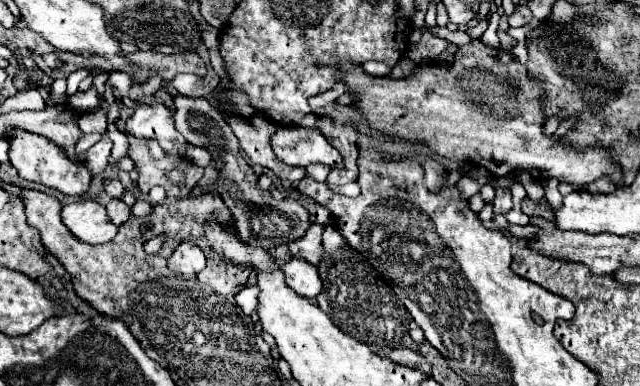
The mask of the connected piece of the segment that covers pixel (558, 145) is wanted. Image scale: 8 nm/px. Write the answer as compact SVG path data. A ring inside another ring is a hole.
M474 40L468 46L462 46L456 52L454 64L446 70L438 64L428 64L428 66L418 66L416 74L410 78L372 78L364 74L360 66L342 66L344 82L348 84L350 92L356 92L356 106L364 112L370 114L370 128L382 130L384 134L390 136L402 136L412 142L424 142L436 154L452 158L452 160L472 160L480 166L486 166L492 176L506 176L514 172L516 168L528 170L534 180L542 182L546 178L558 178L562 184L576 184L576 186L586 186L598 178L608 178L616 188L622 188L622 166L612 158L610 150L602 146L592 146L592 148L574 148L570 142L564 138L554 138L546 136L544 132L544 122L546 116L542 112L542 96L544 92L538 90L536 82L528 76L528 70L524 64L520 64L510 52L500 50L500 48L490 48L484 46L480 40ZM510 96L516 96L520 104L514 106L510 114Z

